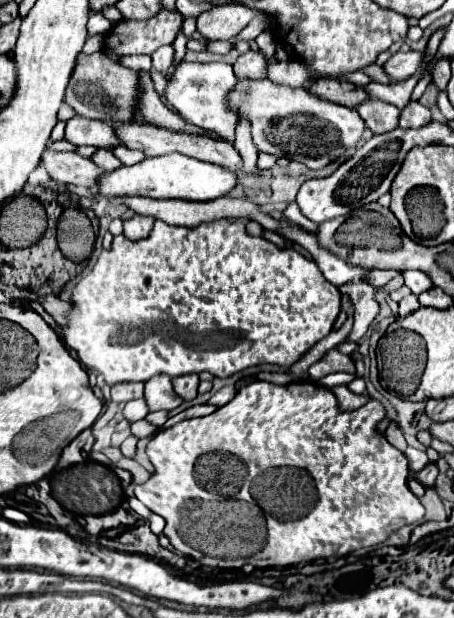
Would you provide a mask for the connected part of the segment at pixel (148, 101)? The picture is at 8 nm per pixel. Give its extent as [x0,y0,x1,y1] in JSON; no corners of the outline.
[138,73,209,135]

